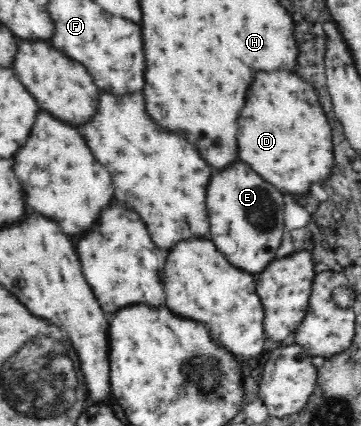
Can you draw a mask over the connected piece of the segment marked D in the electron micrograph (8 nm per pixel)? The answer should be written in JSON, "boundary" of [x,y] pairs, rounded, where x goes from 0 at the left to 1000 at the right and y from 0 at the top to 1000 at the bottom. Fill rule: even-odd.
{"boundary":[[[773,164],[717,169],[684,216],[662,296],[662,371],[773,451],[845,460],[861,432],[911,418],[922,394],[920,300],[878,239],[873,211],[823,174]]]}

